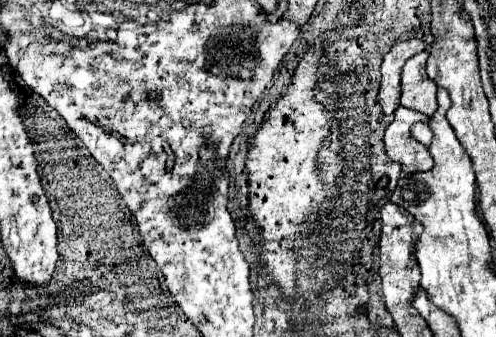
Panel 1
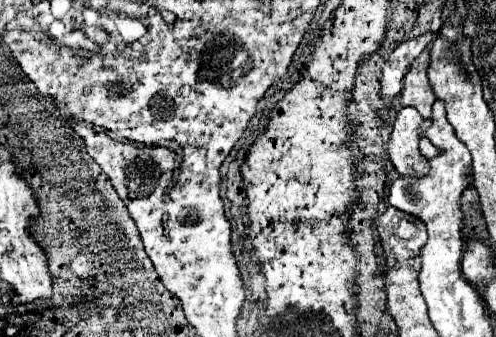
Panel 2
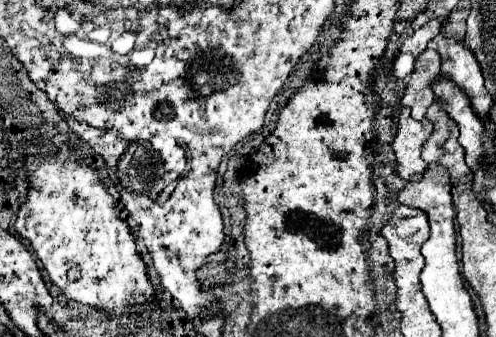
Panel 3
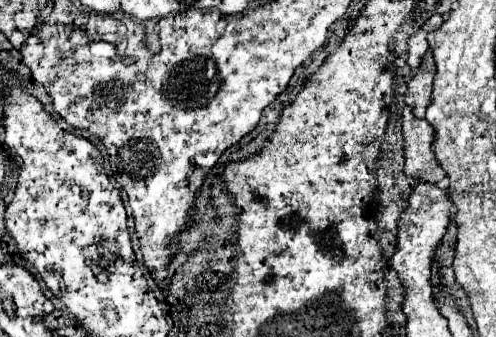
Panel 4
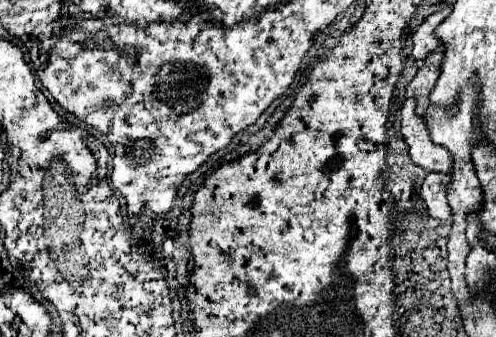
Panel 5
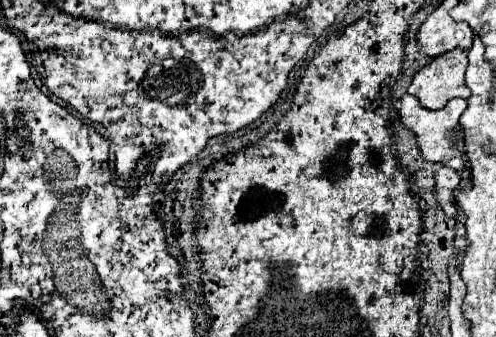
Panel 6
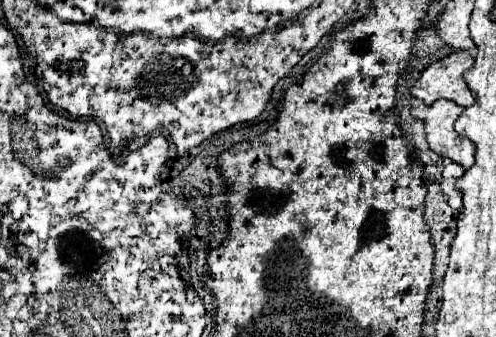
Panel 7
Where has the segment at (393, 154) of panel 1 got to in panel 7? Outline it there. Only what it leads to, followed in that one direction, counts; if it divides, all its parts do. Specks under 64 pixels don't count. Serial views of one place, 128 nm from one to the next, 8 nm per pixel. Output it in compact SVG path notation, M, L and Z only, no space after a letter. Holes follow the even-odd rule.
M412 100L412 116L424 122L430 148L440 156L454 160L456 164L470 168L474 164L476 146L454 130L454 122L462 110L464 108L450 100L436 100L430 106L422 100Z

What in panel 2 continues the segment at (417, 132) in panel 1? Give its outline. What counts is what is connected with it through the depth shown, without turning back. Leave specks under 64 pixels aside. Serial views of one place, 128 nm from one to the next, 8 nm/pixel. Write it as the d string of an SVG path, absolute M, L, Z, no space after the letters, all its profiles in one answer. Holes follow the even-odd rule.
M420 134L419 150L420 154L422 154L424 158L428 158L428 160L430 160L432 156L440 154L440 150L438 150L438 148L436 148L423 134Z

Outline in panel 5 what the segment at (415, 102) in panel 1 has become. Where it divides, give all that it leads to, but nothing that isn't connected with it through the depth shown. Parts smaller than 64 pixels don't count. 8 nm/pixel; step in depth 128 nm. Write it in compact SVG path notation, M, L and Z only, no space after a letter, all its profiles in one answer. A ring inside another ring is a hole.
M432 52L420 66L414 80L406 86L406 96L418 100L418 106L416 106L418 116L424 116L430 108L434 108L430 102L430 92L436 86L436 80L442 72L442 60L444 60L442 52Z

